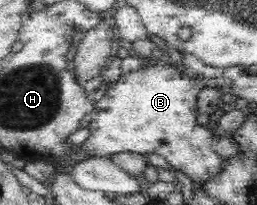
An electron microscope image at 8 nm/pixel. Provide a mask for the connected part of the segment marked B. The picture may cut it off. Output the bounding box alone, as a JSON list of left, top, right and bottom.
[78,61,240,188]

